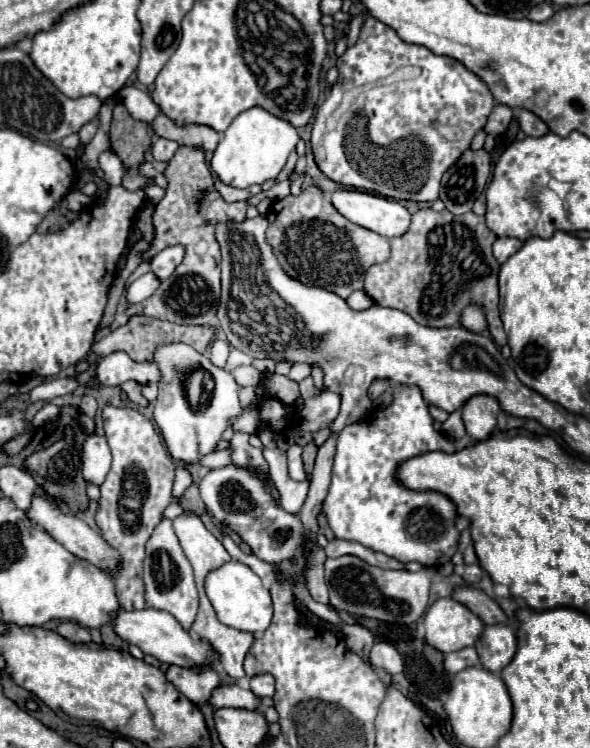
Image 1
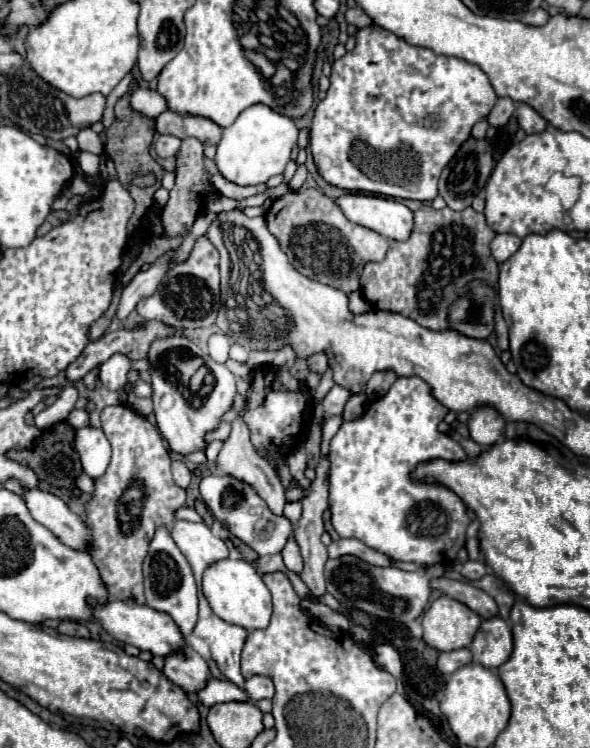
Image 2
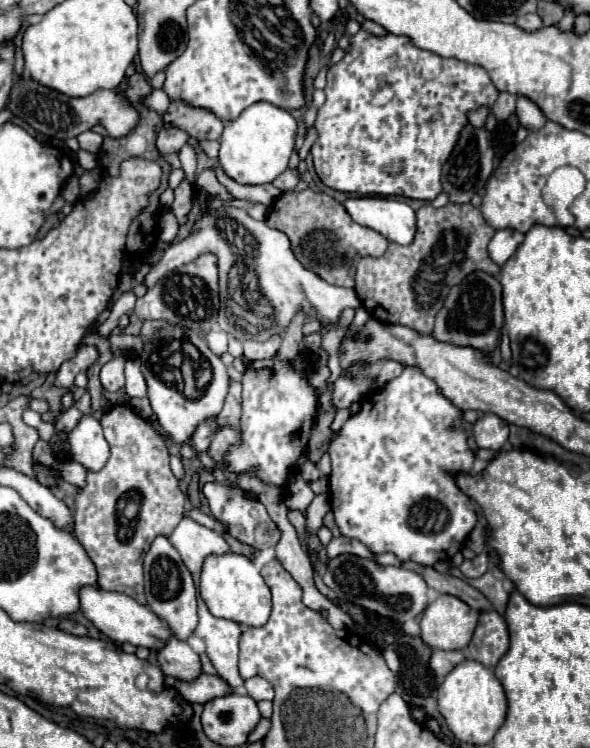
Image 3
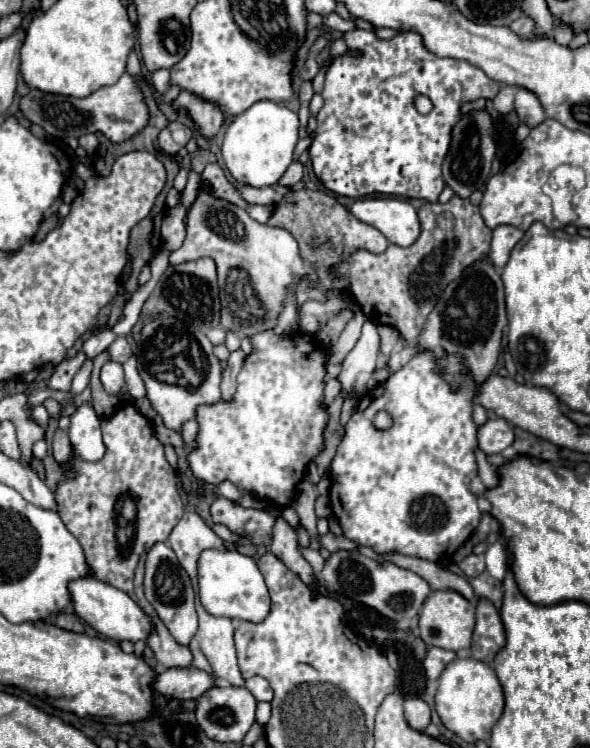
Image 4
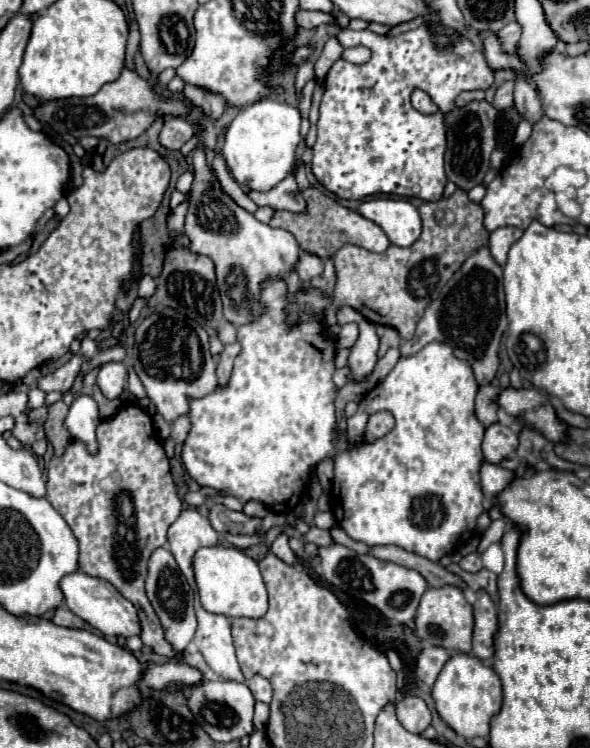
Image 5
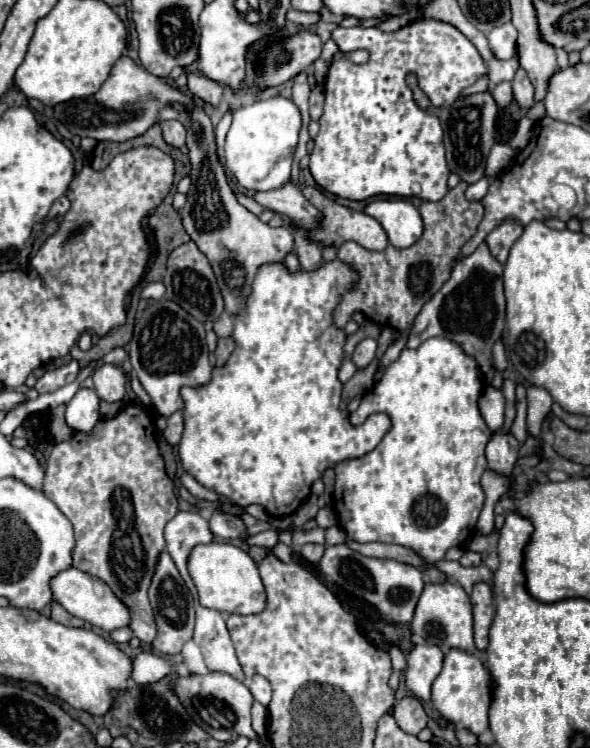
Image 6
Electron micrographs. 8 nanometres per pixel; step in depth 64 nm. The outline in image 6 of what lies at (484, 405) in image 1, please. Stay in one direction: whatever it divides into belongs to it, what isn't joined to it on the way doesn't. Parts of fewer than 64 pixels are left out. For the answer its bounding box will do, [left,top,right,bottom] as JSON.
[486,434,520,476]

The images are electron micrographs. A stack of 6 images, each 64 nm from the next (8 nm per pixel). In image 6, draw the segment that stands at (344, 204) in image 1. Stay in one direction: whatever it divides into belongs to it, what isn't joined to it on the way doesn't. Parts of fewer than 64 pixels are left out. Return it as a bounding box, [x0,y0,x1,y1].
[364,200,422,248]

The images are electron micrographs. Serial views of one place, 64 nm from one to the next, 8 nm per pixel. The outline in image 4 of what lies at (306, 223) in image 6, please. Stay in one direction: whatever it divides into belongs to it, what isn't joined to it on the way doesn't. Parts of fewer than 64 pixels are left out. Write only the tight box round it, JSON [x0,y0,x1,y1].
[240,184,292,206]

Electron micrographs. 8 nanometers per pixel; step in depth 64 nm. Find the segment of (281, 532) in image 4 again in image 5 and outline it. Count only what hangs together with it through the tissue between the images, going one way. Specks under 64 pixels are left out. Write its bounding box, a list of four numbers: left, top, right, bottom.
[270,534,296,564]

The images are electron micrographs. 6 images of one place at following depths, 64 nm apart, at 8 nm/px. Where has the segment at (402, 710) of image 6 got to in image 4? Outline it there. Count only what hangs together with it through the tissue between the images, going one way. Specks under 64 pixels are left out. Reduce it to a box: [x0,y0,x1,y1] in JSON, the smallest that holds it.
[404,698,430,732]

